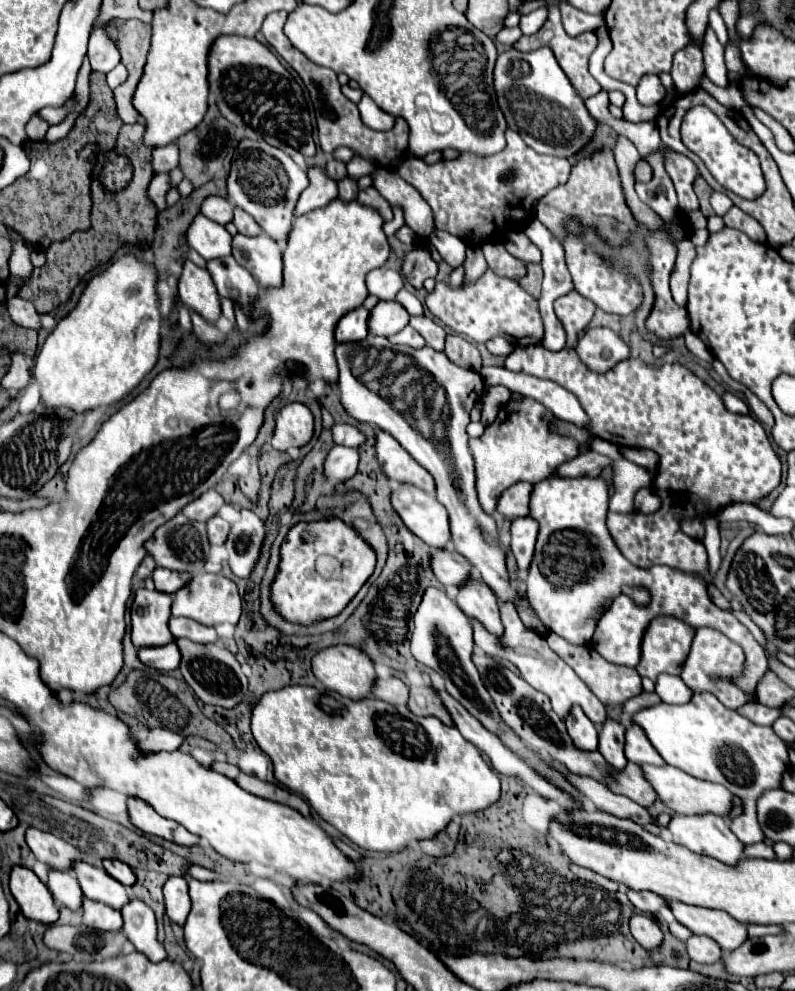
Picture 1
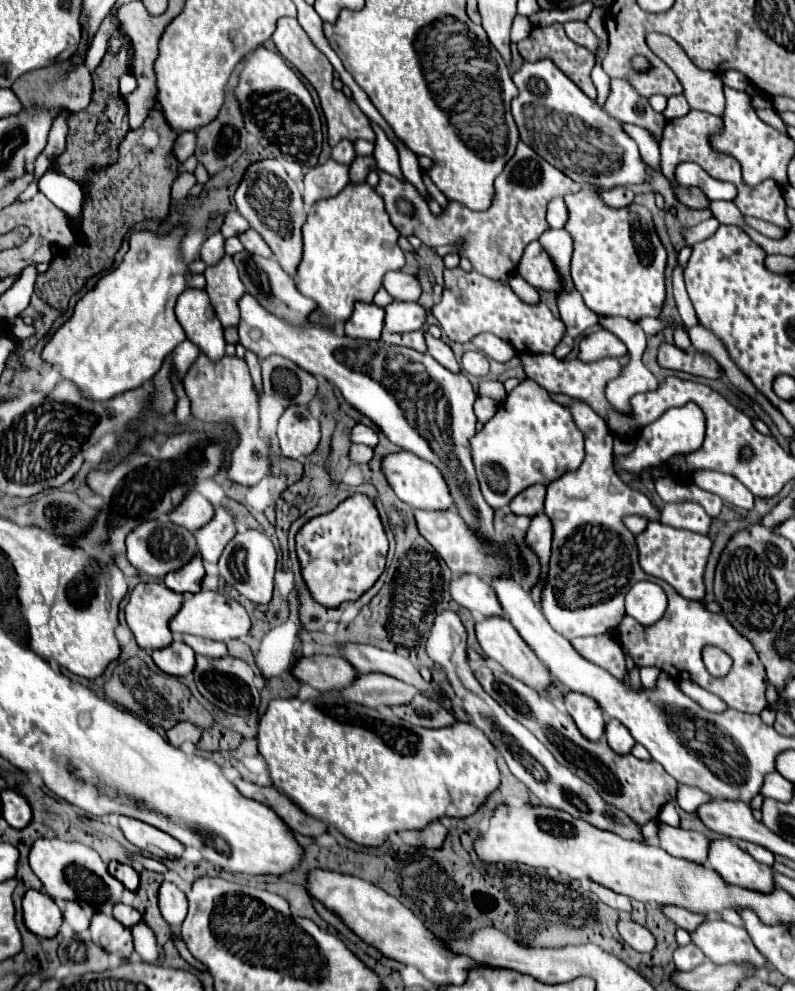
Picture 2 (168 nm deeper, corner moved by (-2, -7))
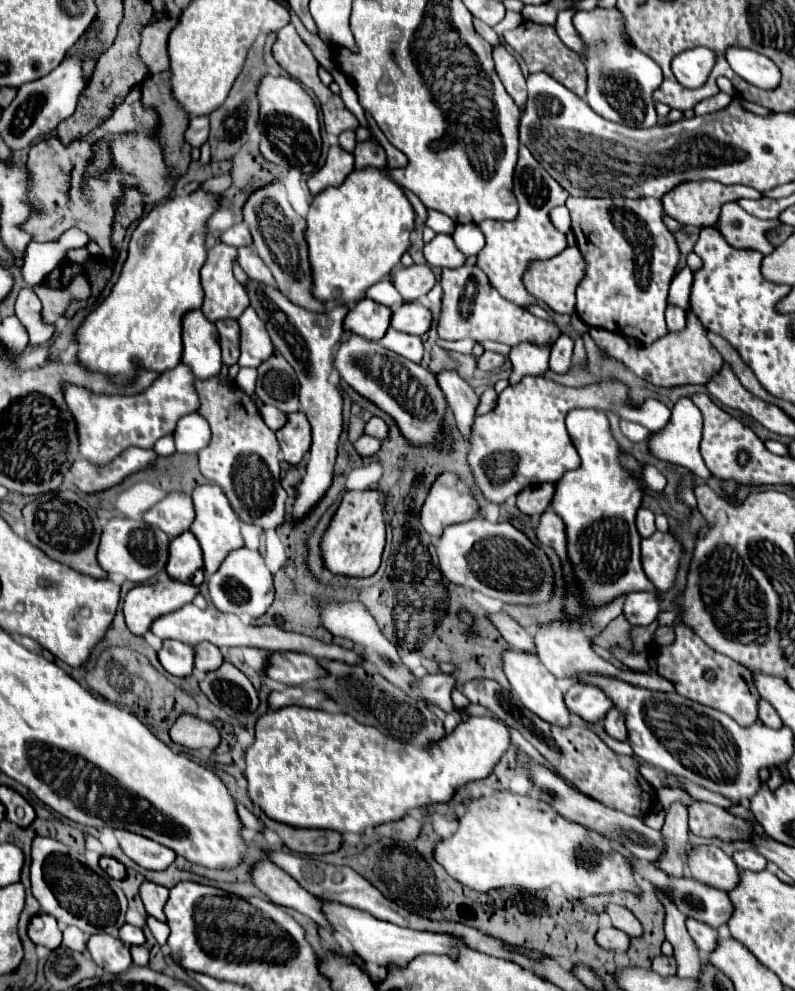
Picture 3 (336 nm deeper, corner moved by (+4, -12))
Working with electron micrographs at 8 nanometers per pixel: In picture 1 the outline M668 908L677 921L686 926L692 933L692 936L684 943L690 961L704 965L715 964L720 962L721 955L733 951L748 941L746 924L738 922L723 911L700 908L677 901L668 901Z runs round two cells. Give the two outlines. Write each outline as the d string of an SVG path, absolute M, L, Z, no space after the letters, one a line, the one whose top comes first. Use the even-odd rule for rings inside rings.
M668 901L668 908L692 935L709 936L717 942L723 953L731 952L748 941L746 924L738 922L723 911L700 908L677 901Z
M692 935L684 945L690 961L699 964L715 964L720 962L721 955L724 954L717 942L705 935Z

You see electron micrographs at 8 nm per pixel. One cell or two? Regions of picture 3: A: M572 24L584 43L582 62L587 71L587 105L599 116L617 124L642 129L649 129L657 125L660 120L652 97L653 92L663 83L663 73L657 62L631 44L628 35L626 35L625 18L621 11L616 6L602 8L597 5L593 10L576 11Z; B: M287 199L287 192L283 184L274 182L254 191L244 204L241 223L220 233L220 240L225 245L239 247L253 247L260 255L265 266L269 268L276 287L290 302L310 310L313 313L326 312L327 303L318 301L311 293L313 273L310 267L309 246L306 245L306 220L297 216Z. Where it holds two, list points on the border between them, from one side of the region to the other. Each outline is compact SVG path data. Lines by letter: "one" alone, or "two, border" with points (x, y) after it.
A: one
B: two, border (241, 221), (246, 225), (251, 234), (252, 246)

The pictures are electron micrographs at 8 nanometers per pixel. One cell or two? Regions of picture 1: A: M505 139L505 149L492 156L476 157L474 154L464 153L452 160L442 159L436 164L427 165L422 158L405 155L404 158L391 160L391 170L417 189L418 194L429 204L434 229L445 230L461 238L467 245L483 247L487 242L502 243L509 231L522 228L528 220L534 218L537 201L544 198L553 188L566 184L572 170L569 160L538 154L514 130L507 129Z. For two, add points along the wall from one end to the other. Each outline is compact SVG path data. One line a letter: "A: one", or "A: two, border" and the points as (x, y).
A: one

